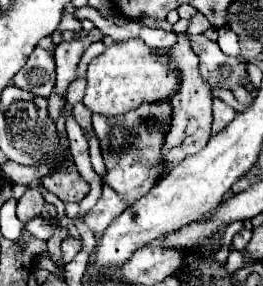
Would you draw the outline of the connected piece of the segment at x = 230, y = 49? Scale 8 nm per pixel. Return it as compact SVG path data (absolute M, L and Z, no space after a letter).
M227 26L218 28L218 40L217 43L221 50L229 56L235 56L237 60L241 60L241 64L247 64L247 60L241 56L238 36L231 32L231 29Z

